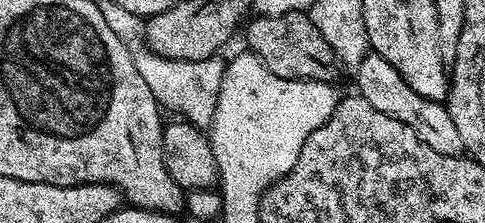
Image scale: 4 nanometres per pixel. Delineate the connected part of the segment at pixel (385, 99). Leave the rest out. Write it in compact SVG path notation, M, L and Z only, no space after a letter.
M374 53L367 54L361 65L354 68L353 75L356 85L359 86L356 87L357 93L362 99L369 101L373 109L381 109L381 113L389 113L389 117L409 125L409 129L413 129L413 133L417 133L417 137L425 141L425 145L429 145L429 149L437 149L437 153L446 155L464 154L461 133L457 133L457 125L453 125L453 117L447 112L446 106L421 97L421 93L417 93L401 77L401 73L397 73L397 69L393 69L393 65L385 61L385 57Z

